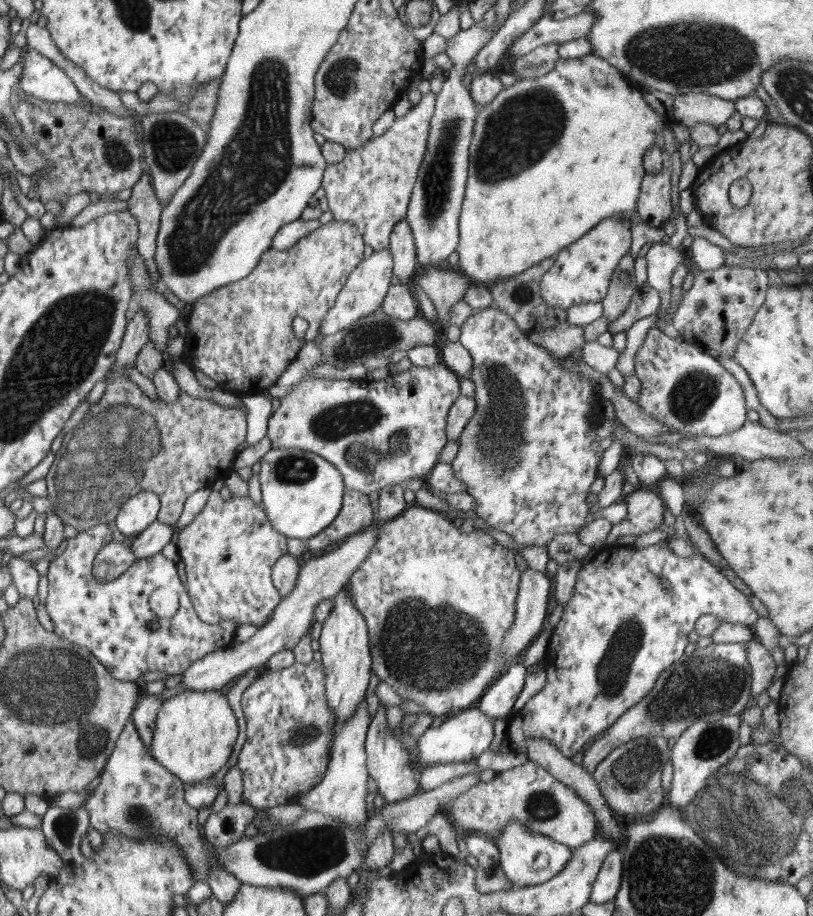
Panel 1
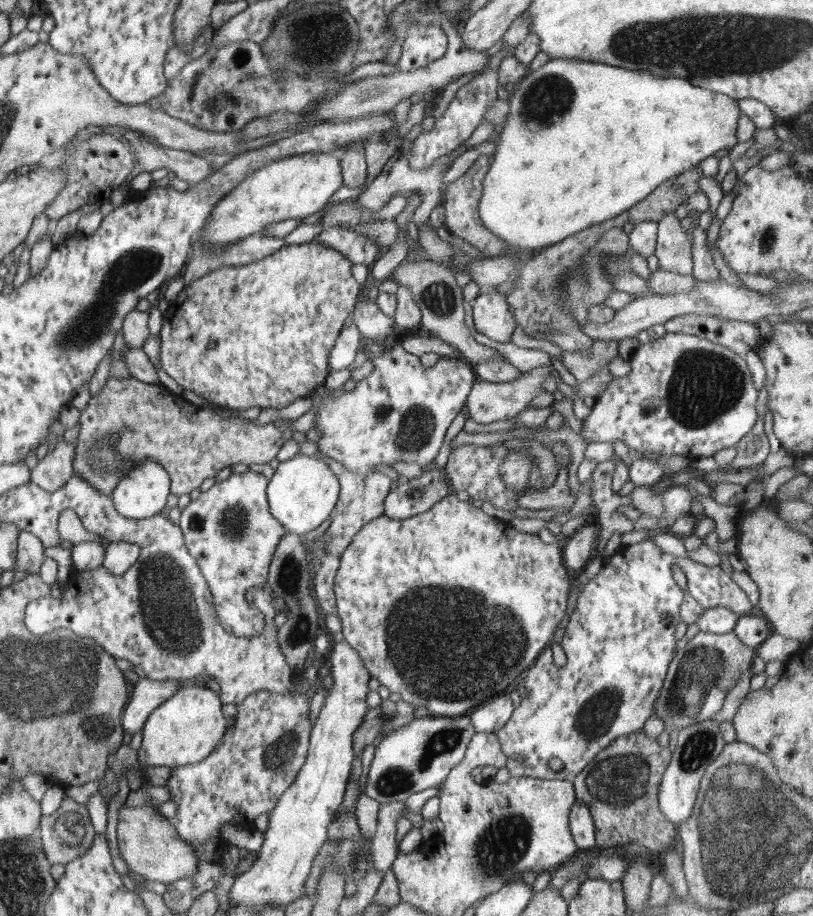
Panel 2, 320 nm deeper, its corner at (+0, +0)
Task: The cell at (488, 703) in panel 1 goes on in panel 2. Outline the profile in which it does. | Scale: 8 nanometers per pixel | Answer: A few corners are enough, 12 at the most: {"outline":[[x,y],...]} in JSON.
{"outline":[[509,691],[467,715],[478,733],[496,732],[514,709]]}

